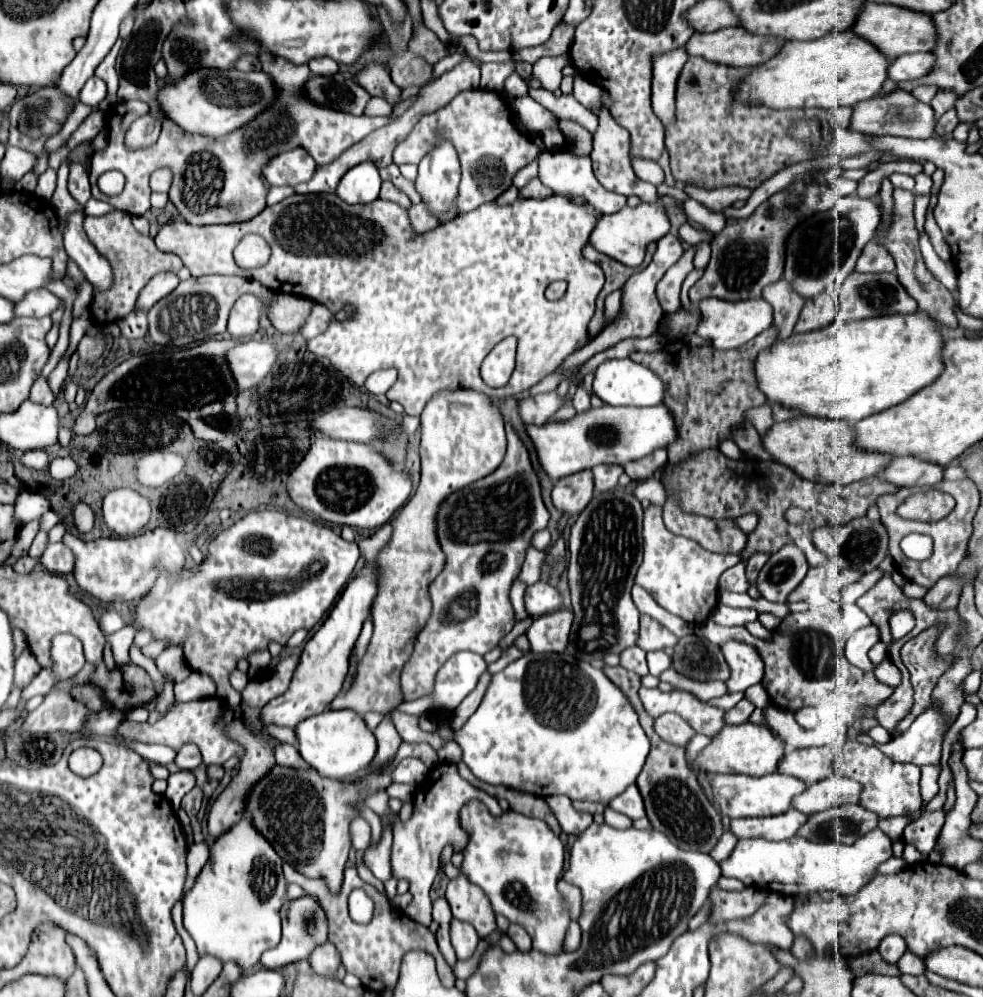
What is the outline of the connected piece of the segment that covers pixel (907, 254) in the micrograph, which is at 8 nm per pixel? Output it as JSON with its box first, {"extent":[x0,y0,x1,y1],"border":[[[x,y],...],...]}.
{"extent":[881,190,959,328],"border":[[[895,190],[895,216],[893,226],[887,234],[881,236],[881,244],[885,244],[895,258],[897,264],[897,278],[905,286],[905,290],[917,300],[919,310],[925,310],[937,324],[943,324],[947,328],[959,328],[957,316],[955,316],[955,296],[933,278],[933,274],[925,268],[925,262],[919,252],[919,232],[915,228],[913,218],[913,192],[909,190]]]}

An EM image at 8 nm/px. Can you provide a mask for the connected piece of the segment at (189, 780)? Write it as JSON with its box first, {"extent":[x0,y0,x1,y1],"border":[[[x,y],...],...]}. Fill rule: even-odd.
{"extent":[165,770,195,810],"border":[[[181,770],[181,772],[173,772],[169,778],[167,778],[169,786],[165,790],[165,796],[171,800],[173,808],[179,810],[179,804],[181,804],[181,798],[195,786],[195,776],[193,772],[187,772],[187,770]]]}

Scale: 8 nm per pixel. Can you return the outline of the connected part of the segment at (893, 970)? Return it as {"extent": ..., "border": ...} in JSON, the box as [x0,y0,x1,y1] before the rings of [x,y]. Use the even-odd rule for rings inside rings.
{"extent":[849,950,899,978],"border":[[[873,950],[869,954],[861,954],[857,958],[849,958],[849,968],[853,972],[853,978],[859,978],[859,976],[863,976],[867,972],[871,972],[871,974],[885,974],[885,976],[887,974],[889,976],[897,976],[899,974],[897,966],[895,964],[889,966],[887,962],[883,962],[883,958],[879,958],[877,950]]]}

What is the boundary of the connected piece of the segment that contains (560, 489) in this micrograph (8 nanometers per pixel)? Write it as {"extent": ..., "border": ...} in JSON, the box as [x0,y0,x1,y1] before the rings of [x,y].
{"extent":[553,470,593,518],"border":[[[581,470],[577,474],[565,476],[553,488],[553,504],[573,518],[589,504],[591,496],[593,496],[591,470]]]}

